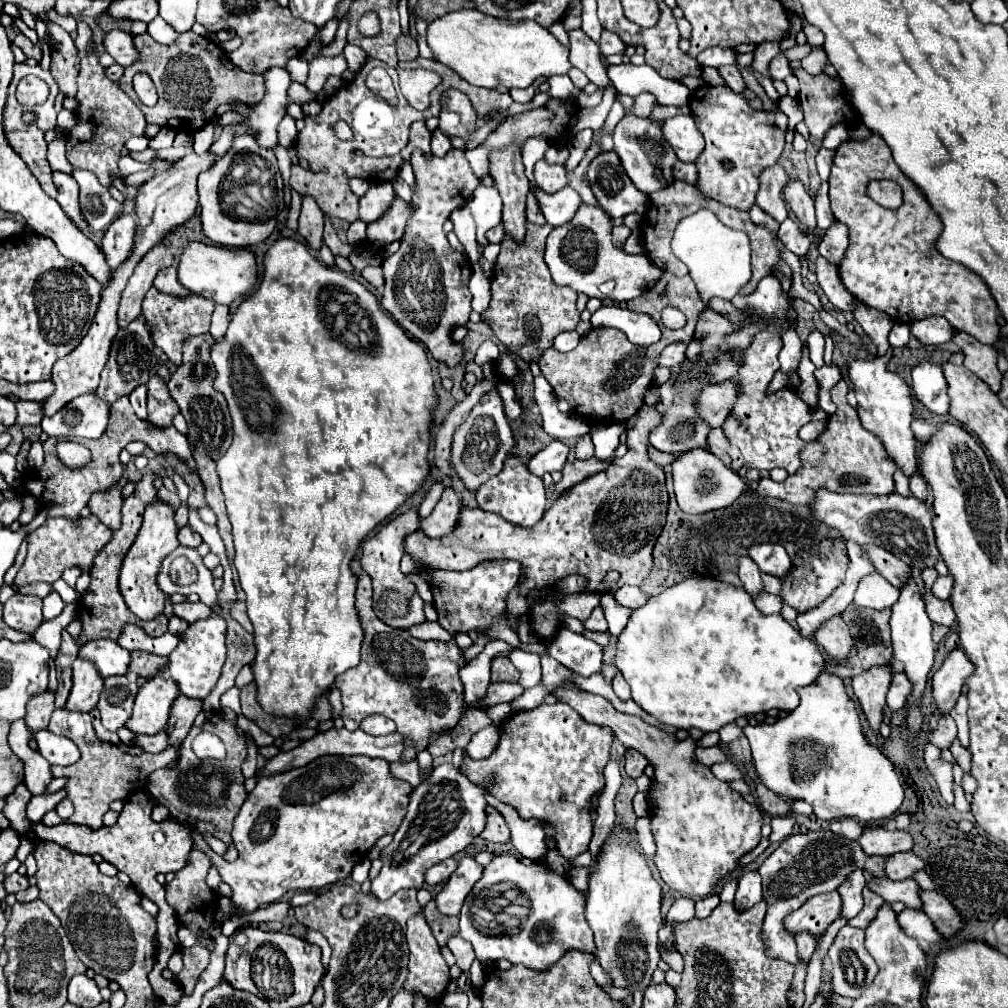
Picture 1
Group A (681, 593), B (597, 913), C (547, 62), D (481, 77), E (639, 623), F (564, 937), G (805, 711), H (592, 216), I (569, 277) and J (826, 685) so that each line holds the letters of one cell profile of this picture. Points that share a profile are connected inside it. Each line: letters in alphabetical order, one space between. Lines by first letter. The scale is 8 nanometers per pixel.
A E
B
C D
F
G J
H I

